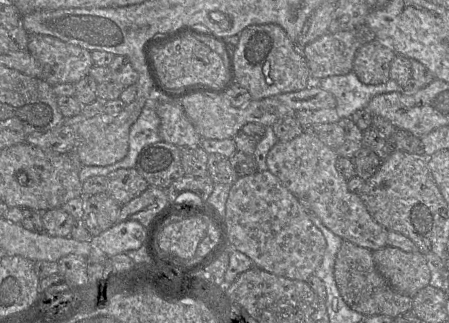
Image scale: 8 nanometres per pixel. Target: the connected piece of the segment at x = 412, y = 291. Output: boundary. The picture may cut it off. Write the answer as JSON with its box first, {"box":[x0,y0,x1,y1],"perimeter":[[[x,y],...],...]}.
{"box":[372,246,431,298],"perimeter":[[[385,246],[372,251],[379,273],[397,292],[413,298],[428,286],[431,271],[426,258],[420,253],[407,253],[401,249]]]}

